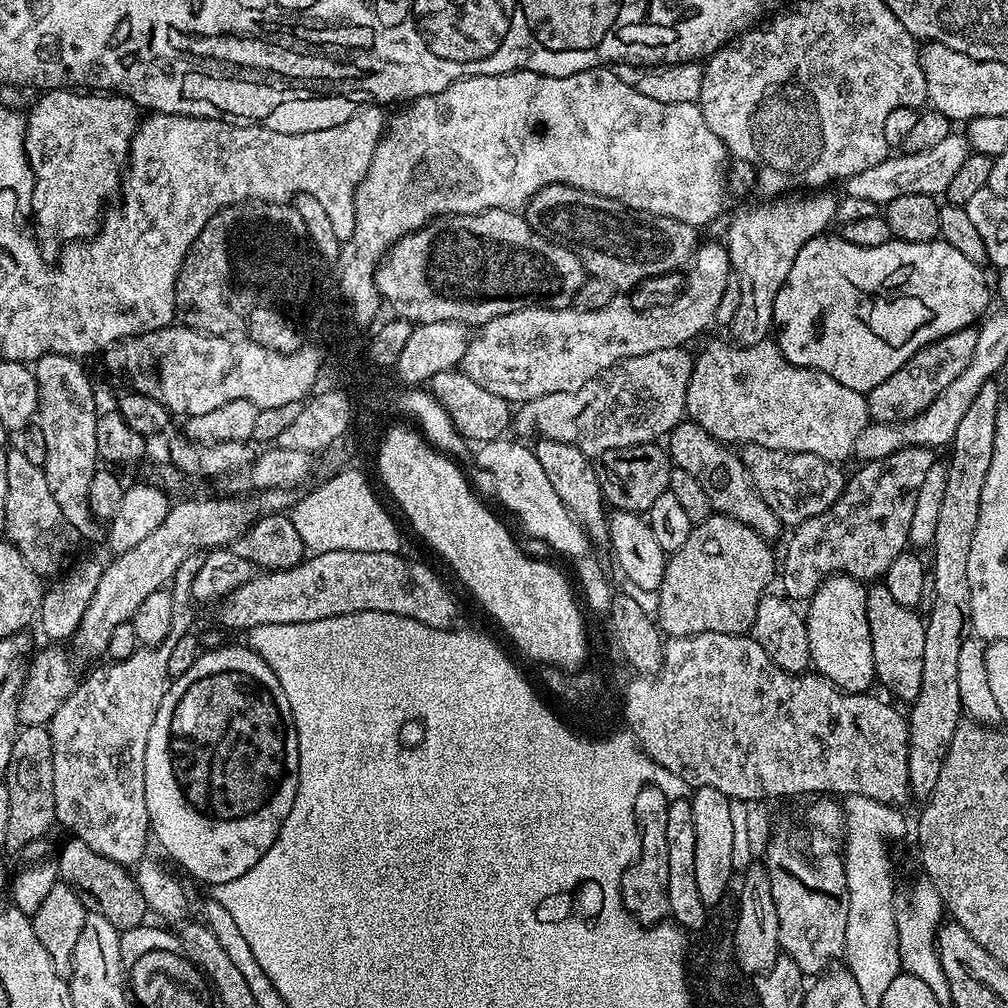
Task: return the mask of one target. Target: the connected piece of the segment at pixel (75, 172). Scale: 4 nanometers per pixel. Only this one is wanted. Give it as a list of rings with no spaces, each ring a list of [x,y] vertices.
[[[48,90],[41,96],[44,97],[33,106],[32,113],[27,113],[26,116],[24,126],[24,156],[28,159],[28,166],[32,171],[33,178],[30,207],[32,207],[33,214],[36,215],[37,228],[36,232],[34,231],[35,239],[39,241],[45,249],[48,247],[56,250],[65,242],[84,242],[96,235],[96,230],[99,228],[102,219],[102,213],[105,211],[104,203],[106,203],[111,196],[113,199],[113,197],[117,195],[122,183],[122,169],[126,164],[128,147],[132,142],[132,136],[136,133],[138,109],[135,104],[131,104],[128,100],[125,100],[123,96],[115,94],[85,94],[80,90]]]

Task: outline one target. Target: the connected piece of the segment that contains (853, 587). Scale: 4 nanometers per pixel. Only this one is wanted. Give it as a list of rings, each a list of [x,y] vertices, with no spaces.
[[[837,574],[824,580],[806,604],[811,667],[841,692],[867,693],[876,680],[870,622],[866,618],[867,597],[868,588],[861,581]]]

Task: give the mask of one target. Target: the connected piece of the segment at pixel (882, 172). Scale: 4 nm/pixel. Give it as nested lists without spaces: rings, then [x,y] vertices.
[[[948,135],[930,150],[922,153],[904,152],[895,156],[889,155],[878,166],[870,166],[870,170],[862,170],[858,174],[849,176],[843,181],[842,188],[847,195],[854,198],[866,198],[874,202],[877,206],[883,206],[894,202],[894,198],[902,198],[902,194],[926,194],[927,196],[939,197],[950,186],[954,174],[958,174],[958,169],[962,167],[962,162],[970,154],[967,139],[963,135]]]

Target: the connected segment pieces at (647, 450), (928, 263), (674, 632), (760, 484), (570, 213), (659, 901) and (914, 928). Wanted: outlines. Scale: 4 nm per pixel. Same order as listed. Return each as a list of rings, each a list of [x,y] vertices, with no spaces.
[[[656,442],[606,450],[595,457],[594,463],[605,501],[615,511],[641,514],[647,514],[650,506],[654,506],[658,494],[668,491],[670,474],[674,467],[667,451]]]
[[[821,234],[806,242],[802,250],[798,250],[798,258],[794,258],[794,266],[790,266],[790,274],[786,274],[786,282],[782,282],[782,290],[774,298],[774,314],[772,327],[774,342],[779,346],[781,354],[789,360],[795,368],[813,368],[822,374],[830,374],[834,382],[842,382],[850,390],[868,393],[878,386],[878,382],[886,382],[902,362],[909,360],[914,353],[922,350],[930,342],[942,338],[946,334],[954,334],[963,328],[973,327],[989,311],[988,284],[984,281],[984,268],[970,262],[959,250],[954,250],[946,241],[939,238],[930,242],[902,242],[891,239],[882,246],[854,246],[854,242],[846,242],[843,235],[828,236]]]
[[[713,514],[700,524],[694,524],[690,538],[676,552],[668,556],[666,574],[662,578],[660,591],[655,593],[654,616],[665,637],[693,636],[703,632],[734,634],[743,636],[754,622],[758,602],[769,591],[768,583],[778,572],[778,556],[772,553],[773,545],[763,540],[750,526],[742,526],[729,516]]]
[[[745,444],[738,455],[762,502],[778,514],[781,525],[795,526],[806,522],[806,518],[814,518],[814,514],[830,510],[830,506],[834,506],[834,502],[838,502],[844,493],[846,472],[840,469],[843,467],[839,463],[818,458],[818,454],[783,452],[757,444]]]
[[[551,184],[538,190],[524,205],[522,215],[538,235],[545,236],[555,244],[563,244],[573,252],[582,262],[588,276],[602,278],[618,290],[628,290],[624,288],[632,288],[635,284],[650,279],[651,276],[664,276],[675,268],[683,269],[695,256],[698,247],[697,229],[693,225],[678,222],[674,218],[639,212],[627,208],[625,204],[619,204],[617,200],[565,184]]]
[[[646,787],[638,790],[638,798],[634,798],[634,818],[636,819],[636,834],[638,837],[638,855],[631,861],[628,869],[620,874],[620,893],[624,909],[628,915],[634,917],[638,923],[645,926],[659,924],[669,915],[668,911],[668,883],[670,882],[670,846],[666,843],[666,814],[670,801],[662,790]]]
[[[920,878],[920,881],[909,892],[897,891],[895,902],[901,969],[926,982],[942,1006],[951,1005],[950,986],[946,982],[946,974],[942,970],[936,953],[936,929],[942,923],[940,915],[945,915],[946,912],[944,901],[941,900],[934,885],[926,878]]]

